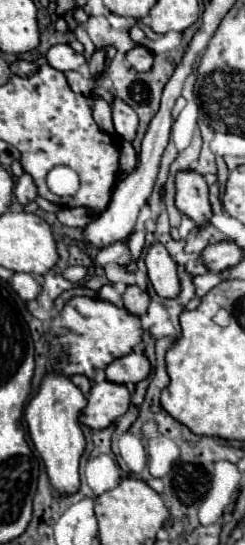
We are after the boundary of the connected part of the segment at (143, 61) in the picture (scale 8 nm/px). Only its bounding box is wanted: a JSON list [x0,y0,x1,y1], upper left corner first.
[127,45,153,71]

